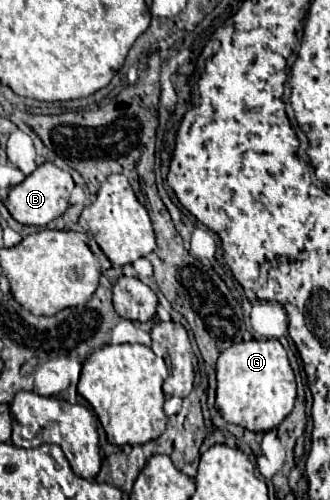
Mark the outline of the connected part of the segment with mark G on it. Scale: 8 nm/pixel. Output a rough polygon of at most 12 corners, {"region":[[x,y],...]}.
{"region":[[278,339],[242,341],[216,363],[224,421],[282,423],[296,381]]}

